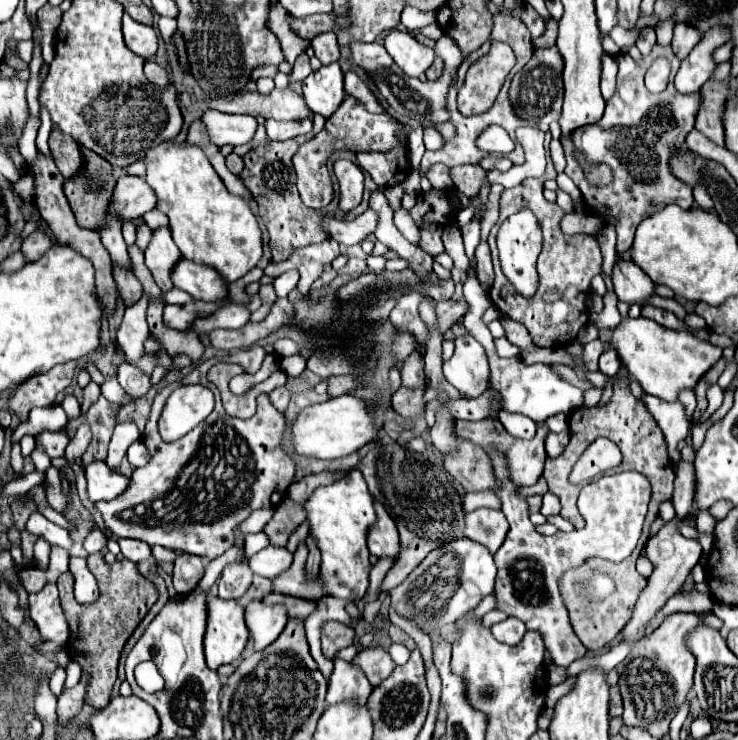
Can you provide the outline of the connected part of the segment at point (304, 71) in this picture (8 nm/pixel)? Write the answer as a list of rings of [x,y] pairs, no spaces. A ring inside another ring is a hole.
[[[306,53],[298,55],[298,59],[296,59],[296,63],[294,63],[294,69],[292,69],[292,75],[290,75],[290,83],[302,81],[304,77],[310,75],[310,71],[312,71],[312,67],[310,67],[310,57],[308,57]]]

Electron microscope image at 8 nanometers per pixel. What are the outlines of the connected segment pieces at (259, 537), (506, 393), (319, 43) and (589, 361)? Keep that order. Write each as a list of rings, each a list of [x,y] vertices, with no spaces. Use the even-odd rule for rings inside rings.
[[[263,531],[255,534],[248,534],[244,542],[246,556],[250,558],[268,545],[270,545],[269,539]]]
[[[486,347],[492,371],[492,385],[502,395],[502,409],[508,413],[520,413],[530,417],[532,421],[544,421],[556,413],[568,413],[584,405],[584,391],[562,381],[550,365],[526,365],[520,359],[500,359],[494,353],[494,347]]]
[[[320,33],[310,43],[312,43],[316,57],[322,61],[322,65],[338,61],[340,51],[338,51],[338,41],[336,41],[334,33]]]
[[[600,339],[584,345],[584,365],[588,371],[598,371],[598,357],[604,351],[604,343]]]

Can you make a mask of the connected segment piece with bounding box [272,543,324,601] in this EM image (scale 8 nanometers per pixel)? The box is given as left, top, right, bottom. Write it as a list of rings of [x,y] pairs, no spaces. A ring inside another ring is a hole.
[[[302,543],[298,547],[298,551],[294,553],[292,567],[272,579],[272,591],[274,593],[294,595],[294,597],[306,597],[306,599],[314,599],[314,601],[318,601],[320,597],[324,597],[324,591],[320,587],[320,581],[308,583],[306,577],[304,577],[306,555],[308,555],[308,551],[306,551],[306,545]]]

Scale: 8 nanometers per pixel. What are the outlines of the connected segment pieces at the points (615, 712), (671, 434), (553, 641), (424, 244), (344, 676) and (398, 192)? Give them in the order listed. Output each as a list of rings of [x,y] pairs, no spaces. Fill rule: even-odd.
[[[618,685],[610,689],[610,717],[620,717],[622,715],[622,695]]]
[[[644,395],[642,401],[648,407],[648,411],[654,415],[660,429],[664,431],[672,461],[678,463],[680,461],[680,451],[676,447],[682,439],[688,437],[688,431],[690,431],[690,419],[686,415],[684,405],[680,401],[668,403],[664,399],[656,399],[654,395]]]
[[[488,447],[486,453],[490,455],[490,463],[494,469],[496,495],[502,501],[502,511],[510,523],[506,541],[494,555],[494,561],[498,565],[496,609],[522,619],[528,629],[542,633],[552,661],[560,667],[566,667],[574,659],[580,659],[588,649],[580,643],[568,621],[568,611],[558,591],[558,579],[564,571],[578,567],[588,557],[622,561],[634,551],[650,501],[650,483],[642,473],[628,471],[604,475],[598,481],[584,485],[577,507],[578,510],[583,510],[583,514],[588,514],[584,515],[588,517],[588,525],[582,531],[556,533],[548,537],[534,529],[526,497],[518,493],[520,487],[516,487],[508,475],[508,459],[504,459],[504,455],[496,451],[496,447]]]
[[[432,223],[432,225],[424,225],[424,227],[420,229],[420,233],[422,233],[420,247],[422,247],[426,253],[430,253],[432,257],[444,253],[444,245],[442,245],[442,239],[440,239],[440,235],[442,235],[442,227],[440,227],[440,225],[434,225],[434,223]]]
[[[334,659],[334,671],[328,679],[328,695],[326,695],[328,705],[340,703],[354,695],[360,699],[360,703],[366,703],[370,691],[372,691],[372,685],[368,683],[360,667],[344,659]]]
[[[400,185],[386,187],[386,189],[384,189],[384,195],[386,195],[390,207],[392,207],[392,209],[398,209],[398,207],[400,207],[400,199],[402,199],[402,195],[404,195],[404,189],[402,189]]]

